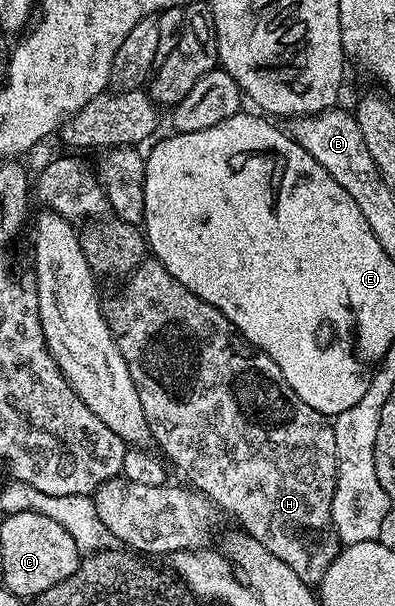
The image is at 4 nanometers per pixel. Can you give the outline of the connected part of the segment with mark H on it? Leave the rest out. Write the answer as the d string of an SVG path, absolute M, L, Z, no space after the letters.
M146 258L144 263L140 263L134 269L131 278L126 283L129 284L118 295L104 300L103 310L107 325L119 345L119 353L123 353L123 361L127 361L127 369L131 369L131 381L135 381L139 401L143 401L143 413L149 422L152 442L154 444L157 442L161 446L162 452L160 451L160 454L170 464L173 462L190 479L188 482L200 494L216 506L218 503L227 514L234 515L241 522L239 527L244 534L259 541L259 545L263 545L263 549L275 553L275 557L279 557L279 561L291 565L291 569L295 569L295 573L299 573L299 577L304 583L320 584L325 570L331 565L331 561L339 550L337 531L333 528L333 498L337 484L337 450L335 449L333 423L323 413L311 409L311 405L307 405L307 401L303 401L299 397L299 393L295 393L295 389L291 389L291 385L287 385L287 377L283 377L283 373L279 373L279 365L275 365L275 361L271 361L271 357L267 357L267 353L263 353L257 347L252 347L233 328L231 321L227 321L227 317L223 317L223 313L219 313L219 309L215 309L215 305L195 297L195 293L191 293L191 289L179 285L179 281L175 281L175 277L171 277L171 273L167 273L167 269L163 269L163 265L156 259Z

